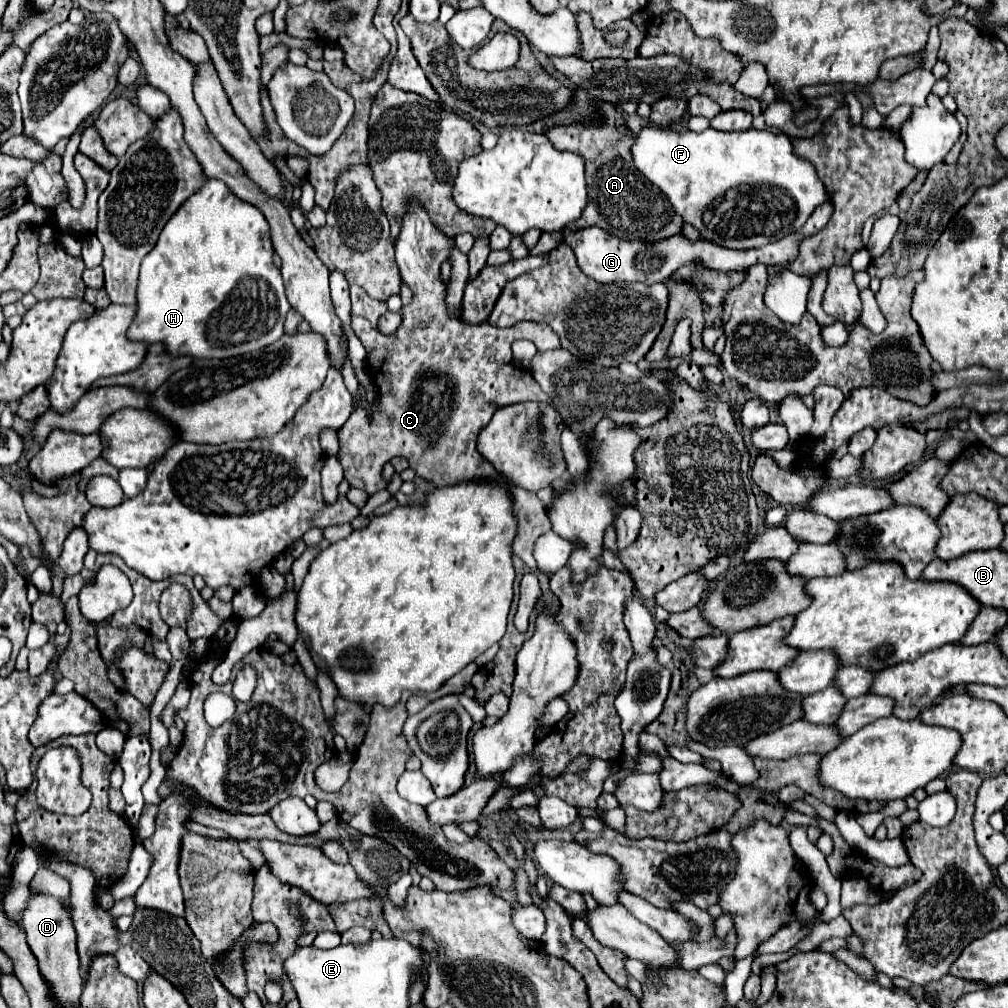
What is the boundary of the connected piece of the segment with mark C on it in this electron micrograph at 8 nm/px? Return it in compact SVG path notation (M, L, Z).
M411 197L407 211L403 215L399 237L395 239L395 261L401 271L401 279L409 281L409 287L413 291L413 301L401 309L403 321L399 329L385 339L377 339L377 331L371 329L371 323L367 319L353 317L353 329L367 349L367 361L369 361L367 371L377 387L381 411L373 409L373 421L367 421L367 413L363 409L357 409L347 419L347 423L337 431L339 437L337 459L345 469L345 479L349 481L349 485L363 489L367 495L373 495L387 487L387 481L383 479L381 473L383 465L389 463L393 457L405 457L411 469L417 473L417 477L435 483L435 487L449 487L461 481L493 479L497 471L477 451L479 431L491 421L493 413L499 407L525 403L525 401L551 403L551 399L539 389L533 377L529 377L529 371L513 363L511 343L515 339L529 339L537 345L539 351L547 351L561 347L559 335L549 325L543 323L521 321L515 327L501 329L489 323L469 325L461 317L449 315L445 307L445 285L439 281L439 267L447 259L451 245L453 239L439 233L435 225L429 221L429 215L423 209L423 205L419 205L419 201Z

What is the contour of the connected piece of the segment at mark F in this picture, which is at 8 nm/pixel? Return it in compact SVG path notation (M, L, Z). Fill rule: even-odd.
M647 125L641 129L641 135L637 135L631 153L635 167L651 183L661 187L675 211L695 229L699 229L701 237L729 249L753 249L779 241L787 233L799 231L809 219L809 215L815 211L815 207L829 199L825 185L817 177L815 167L809 161L797 157L793 153L791 139L779 131L749 129L741 133L725 133L707 129L703 133L675 133L669 127ZM727 189L741 189L743 195L725 197Z

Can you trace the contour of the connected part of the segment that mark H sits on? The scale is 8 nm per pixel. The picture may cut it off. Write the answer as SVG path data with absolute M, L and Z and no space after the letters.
M209 179L195 193L195 197L189 197L179 207L179 211L165 225L157 245L151 249L151 253L147 253L147 257L143 257L141 271L139 271L139 285L137 285L137 315L135 315L135 321L131 323L131 327L127 329L127 337L131 337L133 341L149 343L149 345L151 343L163 343L171 357L187 355L191 359L227 359L227 357L237 357L237 355L259 351L259 349L267 347L269 343L277 341L283 335L283 323L285 323L285 315L287 315L289 309L291 309L291 305L289 305L285 291L283 291L281 273L273 265L273 245L271 245L269 225L267 225L265 217L261 215L259 209L255 209L253 205L243 203L239 197L235 197L223 181Z

